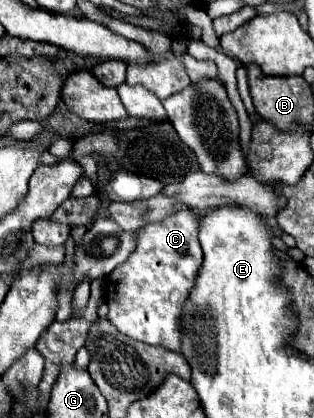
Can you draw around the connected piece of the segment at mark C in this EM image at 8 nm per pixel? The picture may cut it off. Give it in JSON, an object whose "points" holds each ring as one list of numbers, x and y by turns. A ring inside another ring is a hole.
{"points":[[191,208,179,210,163,222,147,224,137,232,135,250,105,280,109,320,119,332,145,344,179,350,181,304,187,300,187,292,195,284,195,274,203,262,197,232,199,214]]}

